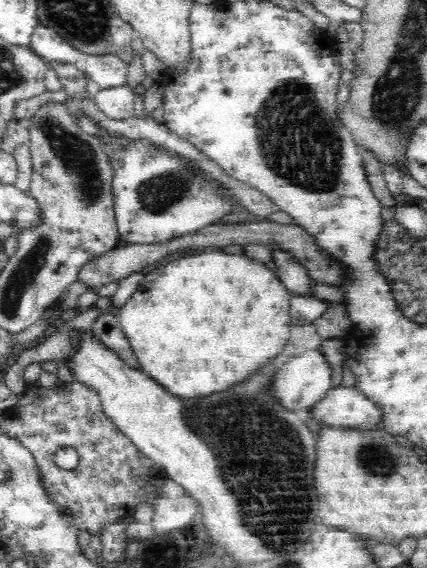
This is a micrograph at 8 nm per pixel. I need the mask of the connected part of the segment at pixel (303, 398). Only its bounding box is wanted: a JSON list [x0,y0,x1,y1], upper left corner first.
[275,349,332,414]

